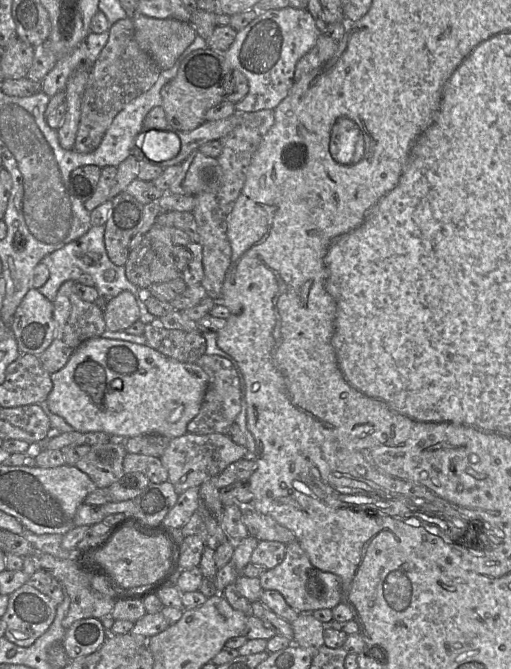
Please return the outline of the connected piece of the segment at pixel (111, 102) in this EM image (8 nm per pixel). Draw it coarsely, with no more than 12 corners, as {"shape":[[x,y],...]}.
{"shape":[[133,19],[112,24],[90,68],[74,150],[100,145],[162,70]]}

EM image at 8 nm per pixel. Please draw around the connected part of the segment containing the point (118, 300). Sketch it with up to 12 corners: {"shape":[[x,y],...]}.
{"shape":[[128,291],[109,299],[106,329],[125,331],[141,317]]}

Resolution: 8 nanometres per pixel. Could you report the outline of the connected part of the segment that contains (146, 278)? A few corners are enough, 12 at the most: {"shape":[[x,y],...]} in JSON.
{"shape":[[162,211],[124,268],[147,290],[181,277],[171,212]]}

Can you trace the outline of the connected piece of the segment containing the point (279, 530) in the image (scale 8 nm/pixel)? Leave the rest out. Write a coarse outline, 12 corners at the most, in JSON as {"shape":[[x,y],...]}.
{"shape":[[252,507],[242,518],[249,536],[288,544],[291,530]]}

